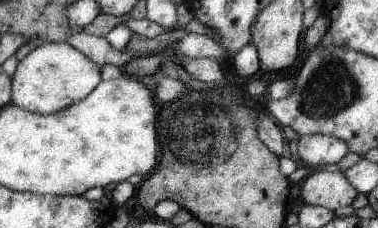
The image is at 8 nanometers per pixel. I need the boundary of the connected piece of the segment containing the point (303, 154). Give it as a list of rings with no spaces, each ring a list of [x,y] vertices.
[[[322,134],[302,135],[298,139],[301,164],[310,171],[323,165],[337,164],[349,152],[347,142]]]

